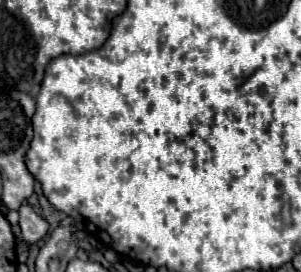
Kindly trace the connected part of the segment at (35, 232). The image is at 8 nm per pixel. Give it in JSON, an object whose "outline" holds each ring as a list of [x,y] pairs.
{"outline":[[[28,203],[20,205],[18,213],[20,213],[20,229],[22,229],[18,245],[30,247],[30,245],[42,241],[42,239],[46,237],[48,229],[50,229],[50,223],[48,223],[44,217],[36,215],[34,209],[32,209]]]}

